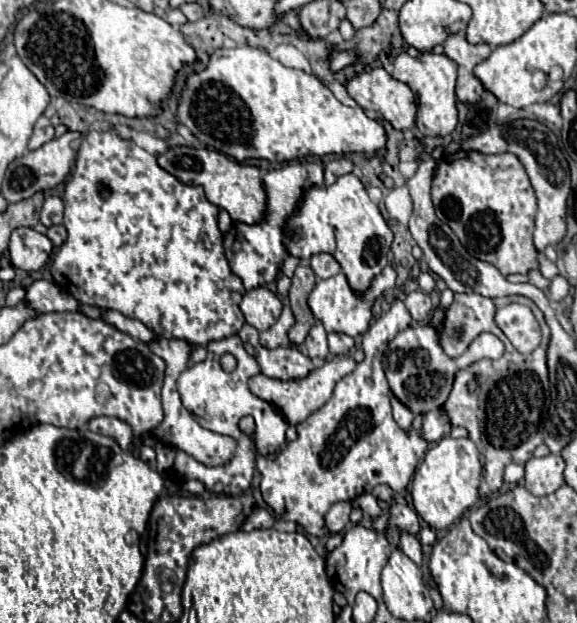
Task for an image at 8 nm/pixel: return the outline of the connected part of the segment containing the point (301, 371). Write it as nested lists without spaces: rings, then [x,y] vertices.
[[[245,324],[239,332],[245,350],[257,360],[261,372],[269,378],[277,380],[293,380],[293,378],[305,378],[315,366],[309,356],[303,356],[295,346],[281,346],[275,350],[269,350],[261,346],[259,342],[259,332]]]

